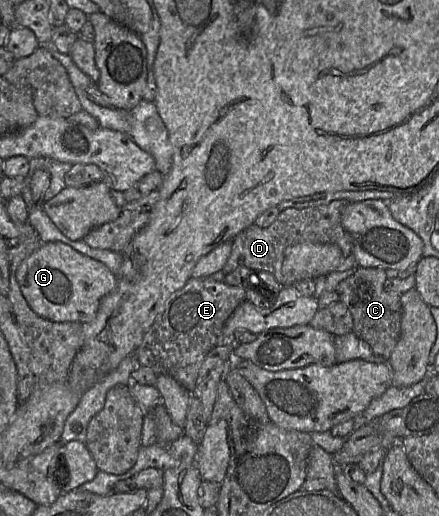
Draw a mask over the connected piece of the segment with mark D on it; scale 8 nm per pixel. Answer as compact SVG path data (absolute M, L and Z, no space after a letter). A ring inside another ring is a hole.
M334 200L326 205L302 209L287 208L280 212L277 219L268 227L252 224L232 239L231 254L222 270L228 274L238 267L271 273L282 284L282 264L287 247L298 243L329 243L339 246L344 256L353 254L352 238L341 224L342 211L347 202Z

